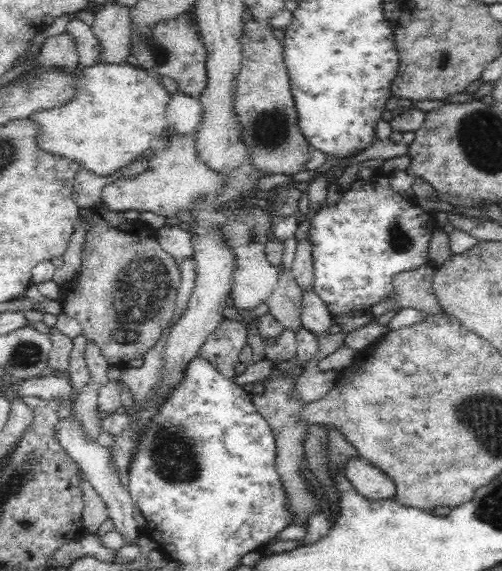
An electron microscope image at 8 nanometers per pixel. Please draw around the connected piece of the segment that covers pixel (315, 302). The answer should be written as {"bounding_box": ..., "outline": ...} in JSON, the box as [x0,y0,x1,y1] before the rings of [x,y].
{"bounding_box":[301,291,334,338],"outline":[[[308,291],[302,297],[301,324],[305,330],[313,332],[317,338],[329,334],[329,329],[334,325],[328,312],[326,303],[314,291]]]}

